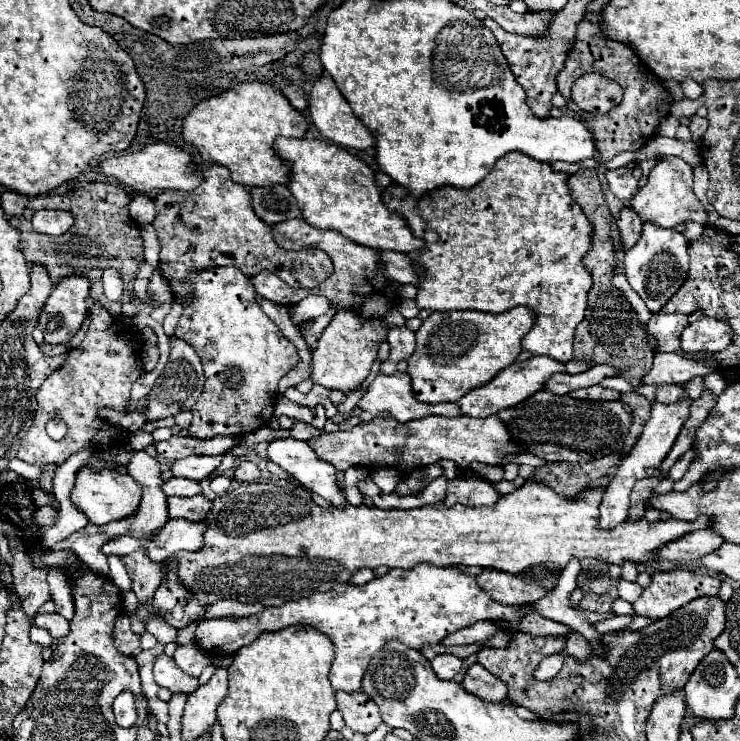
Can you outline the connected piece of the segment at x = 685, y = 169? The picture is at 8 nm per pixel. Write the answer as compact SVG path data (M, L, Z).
M678 156L658 160L658 164L648 174L648 184L640 188L636 196L632 196L628 208L634 210L642 222L652 222L660 228L674 228L684 220L700 224L708 222L708 214L700 208L700 202L692 192L692 168Z

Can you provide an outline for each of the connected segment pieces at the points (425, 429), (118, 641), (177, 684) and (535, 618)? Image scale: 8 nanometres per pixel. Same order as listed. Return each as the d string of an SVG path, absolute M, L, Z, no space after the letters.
M376 416L370 422L360 422L352 430L346 432L322 432L318 438L308 440L310 448L318 454L318 458L334 464L340 472L350 466L362 466L368 470L380 466L394 466L400 470L414 470L416 466L436 464L446 458L456 462L460 468L468 468L474 462L484 464L502 464L506 454L516 454L520 448L510 438L508 430L502 426L498 416L488 418L470 418L470 416L426 416L418 420L418 424L402 424L392 416Z
M120 614L118 620L116 620L114 646L116 646L118 652L128 654L128 656L134 656L134 654L142 652L142 648L140 648L140 636L136 636L130 630L130 618L126 614Z
M160 654L154 660L154 678L158 682L158 686L168 688L170 692L186 692L192 694L200 684L196 678L184 674L170 656Z
M526 614L526 618L520 620L520 626L518 626L520 632L528 632L528 634L550 634L550 636L566 636L570 630L568 626L560 624L560 622L554 622L554 620L548 620L548 618L542 618L540 614Z

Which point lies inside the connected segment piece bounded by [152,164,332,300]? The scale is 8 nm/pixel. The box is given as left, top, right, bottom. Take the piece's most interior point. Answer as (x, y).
(215, 226)

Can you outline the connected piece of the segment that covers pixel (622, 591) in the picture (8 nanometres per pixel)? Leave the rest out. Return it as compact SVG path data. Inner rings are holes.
M622 578L618 580L616 590L618 590L618 596L626 602L634 602L642 594L642 586L638 582L628 582L628 580L622 580Z

